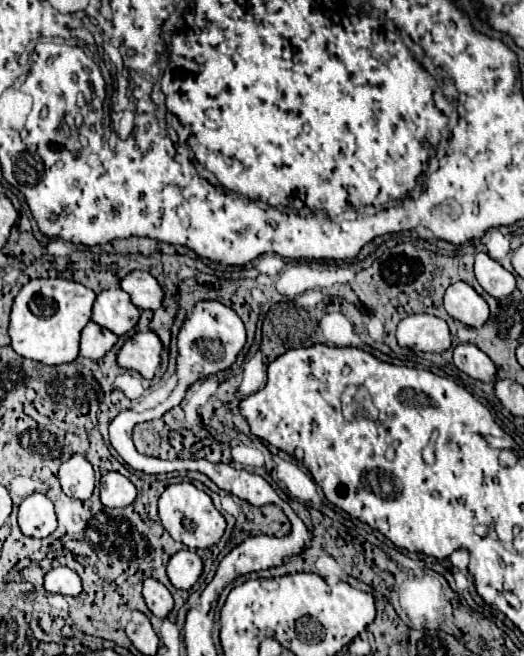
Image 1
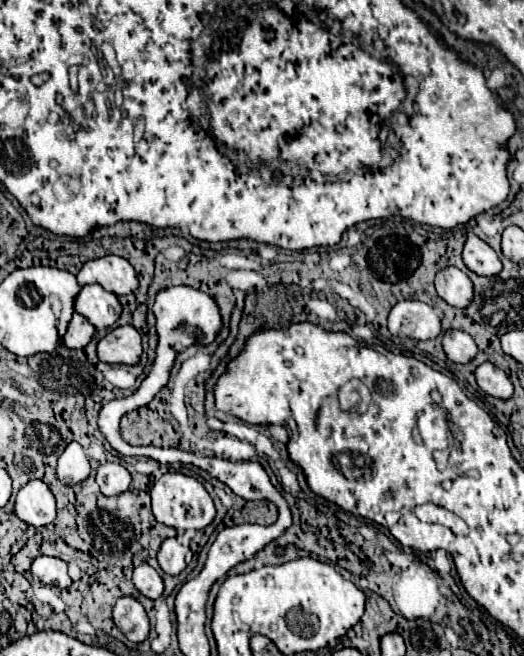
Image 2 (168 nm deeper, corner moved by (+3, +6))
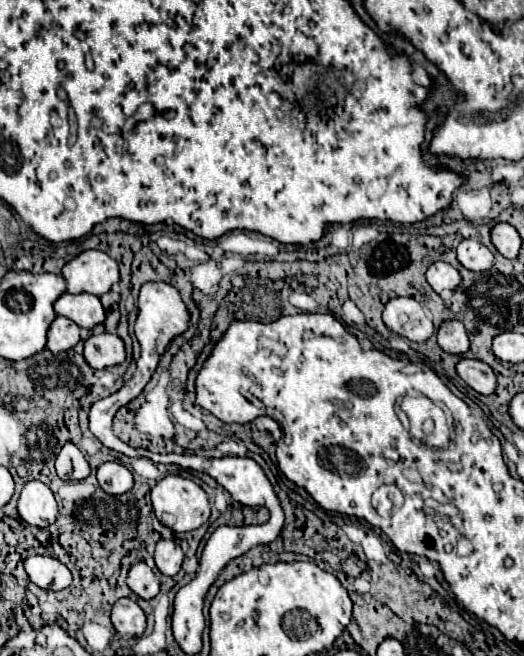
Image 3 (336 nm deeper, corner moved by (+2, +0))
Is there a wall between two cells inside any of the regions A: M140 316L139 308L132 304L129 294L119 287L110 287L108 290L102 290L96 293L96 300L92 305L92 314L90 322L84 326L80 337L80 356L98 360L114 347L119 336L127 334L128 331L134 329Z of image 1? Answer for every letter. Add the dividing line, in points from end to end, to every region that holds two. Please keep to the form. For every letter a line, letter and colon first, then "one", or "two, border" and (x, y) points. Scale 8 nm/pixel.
A: two, border (90, 321), (106, 327), (118, 336)

